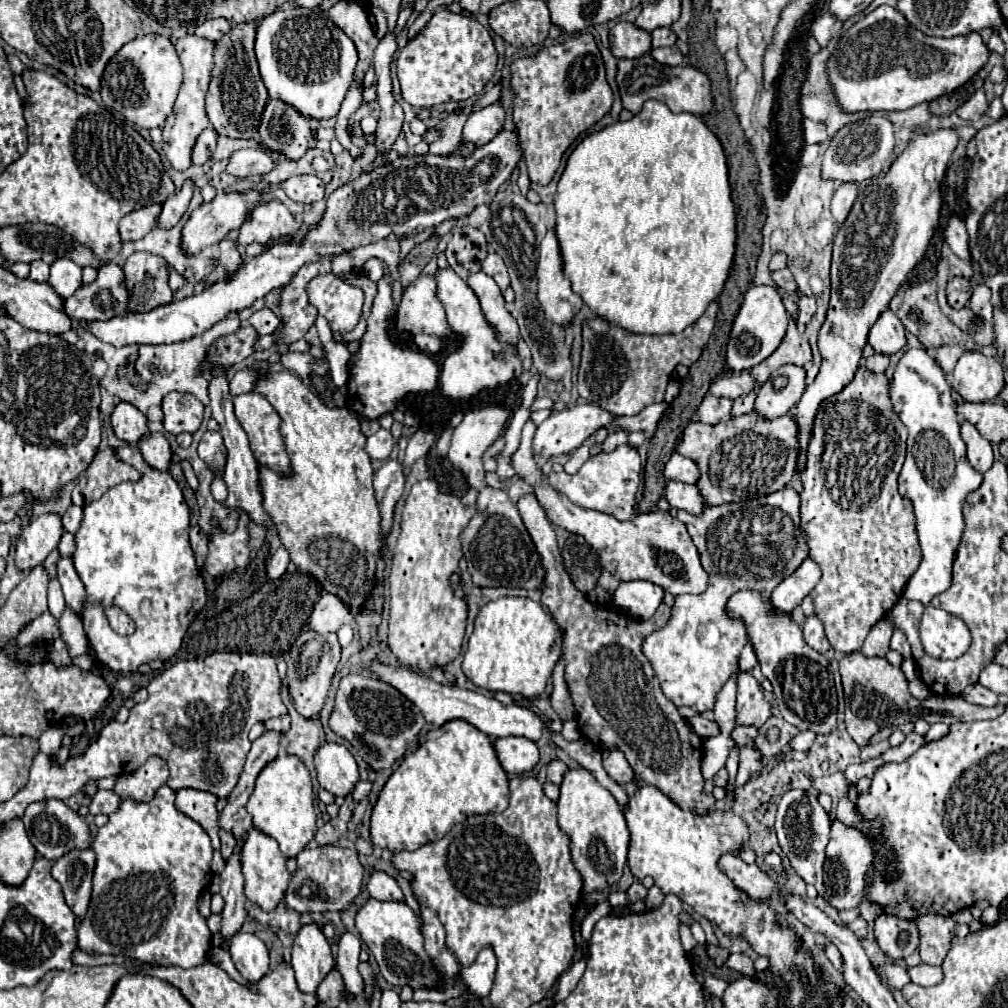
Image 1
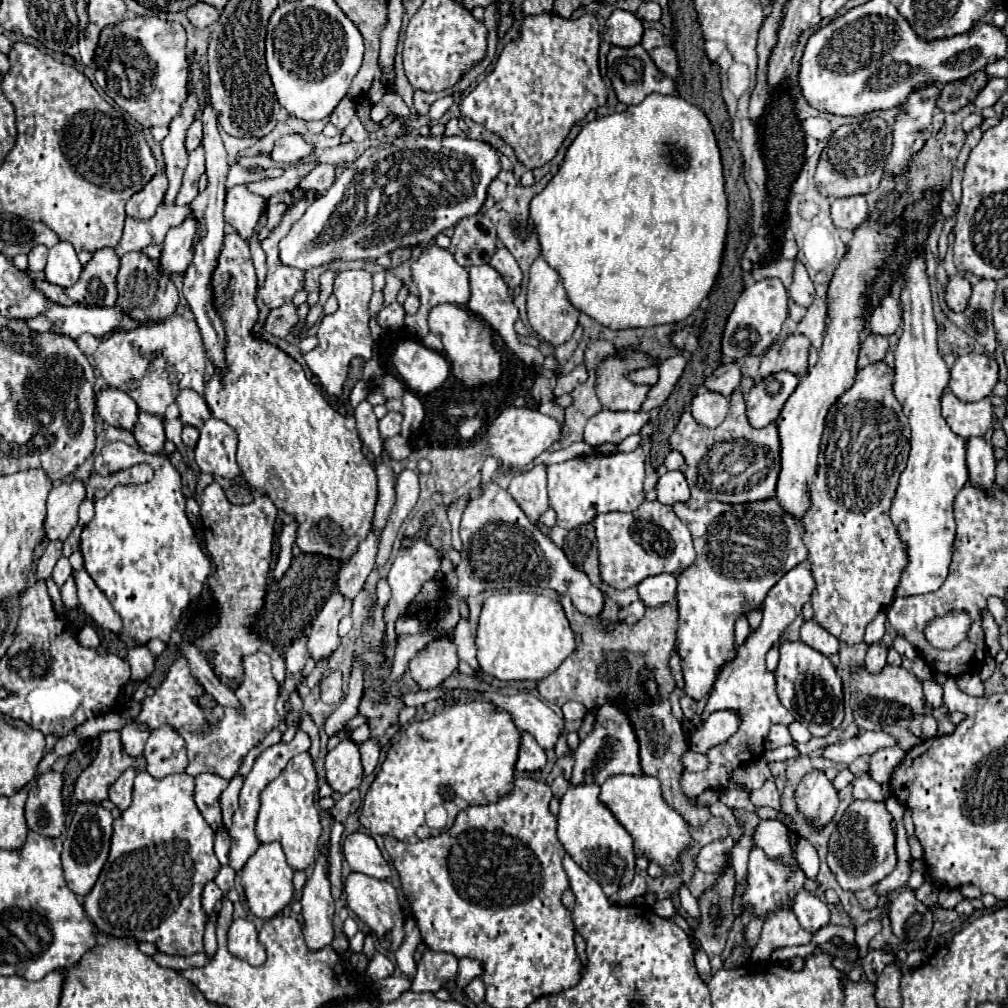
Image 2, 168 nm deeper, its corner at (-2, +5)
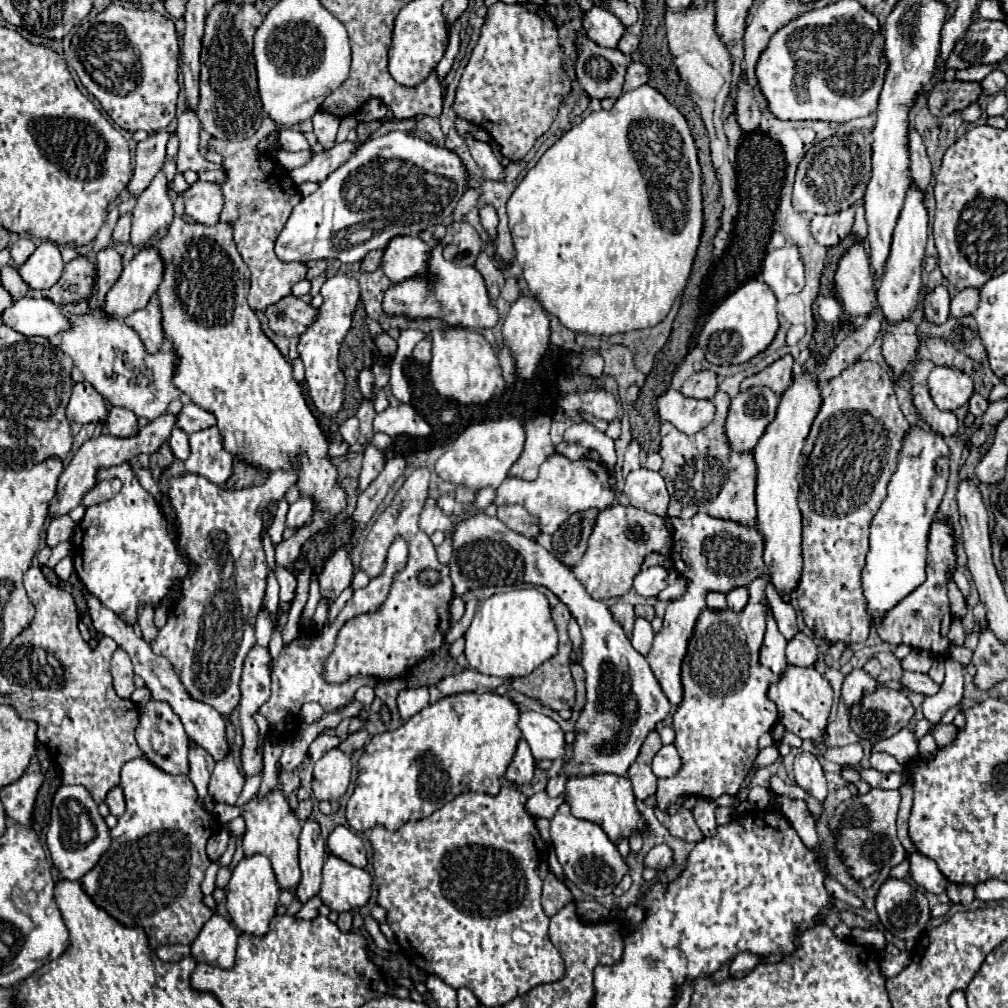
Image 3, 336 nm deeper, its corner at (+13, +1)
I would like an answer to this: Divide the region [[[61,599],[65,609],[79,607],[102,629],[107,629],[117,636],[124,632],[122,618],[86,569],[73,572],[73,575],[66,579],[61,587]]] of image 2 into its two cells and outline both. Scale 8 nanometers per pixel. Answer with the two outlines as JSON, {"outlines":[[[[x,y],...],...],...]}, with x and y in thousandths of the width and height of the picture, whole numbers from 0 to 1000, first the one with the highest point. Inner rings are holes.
{"outlines":[[[[85,564],[72,567],[76,581],[77,602],[89,611],[96,621],[106,624],[114,630],[123,627],[121,613],[114,607],[107,592],[95,581]]],[[[69,570],[63,581],[61,582],[61,594],[64,604],[75,604],[77,602],[76,581],[72,570]]]]}

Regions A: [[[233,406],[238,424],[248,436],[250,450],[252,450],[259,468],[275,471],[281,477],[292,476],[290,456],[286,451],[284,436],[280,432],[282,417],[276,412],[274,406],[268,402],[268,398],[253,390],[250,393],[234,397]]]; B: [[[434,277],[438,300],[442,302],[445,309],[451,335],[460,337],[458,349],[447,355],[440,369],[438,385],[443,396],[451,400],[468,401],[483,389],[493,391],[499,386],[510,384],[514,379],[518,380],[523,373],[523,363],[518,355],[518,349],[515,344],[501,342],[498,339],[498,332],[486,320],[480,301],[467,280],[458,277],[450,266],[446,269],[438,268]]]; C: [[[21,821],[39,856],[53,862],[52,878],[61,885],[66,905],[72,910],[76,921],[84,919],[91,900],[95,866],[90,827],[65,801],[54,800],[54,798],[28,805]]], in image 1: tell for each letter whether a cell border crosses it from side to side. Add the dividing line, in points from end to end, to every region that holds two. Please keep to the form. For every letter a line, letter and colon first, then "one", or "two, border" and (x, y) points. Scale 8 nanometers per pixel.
A: one
B: one
C: two, border (90, 848), (70, 850), (53, 862)

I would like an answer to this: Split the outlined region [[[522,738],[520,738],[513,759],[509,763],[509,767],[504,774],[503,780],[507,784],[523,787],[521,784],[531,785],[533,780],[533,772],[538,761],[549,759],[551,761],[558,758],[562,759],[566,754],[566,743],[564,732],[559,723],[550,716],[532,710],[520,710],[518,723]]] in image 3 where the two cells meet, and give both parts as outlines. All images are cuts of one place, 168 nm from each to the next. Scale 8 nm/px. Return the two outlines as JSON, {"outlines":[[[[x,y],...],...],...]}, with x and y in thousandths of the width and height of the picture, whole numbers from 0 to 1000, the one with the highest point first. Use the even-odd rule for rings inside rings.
{"outlines":[[[[516,704],[514,721],[533,756],[558,753],[562,748],[559,723],[546,710],[528,704]]],[[[516,732],[509,753],[500,768],[499,774],[503,778],[519,781],[517,778],[527,779],[529,766],[531,765],[533,755],[530,754],[526,740],[521,732]]]]}

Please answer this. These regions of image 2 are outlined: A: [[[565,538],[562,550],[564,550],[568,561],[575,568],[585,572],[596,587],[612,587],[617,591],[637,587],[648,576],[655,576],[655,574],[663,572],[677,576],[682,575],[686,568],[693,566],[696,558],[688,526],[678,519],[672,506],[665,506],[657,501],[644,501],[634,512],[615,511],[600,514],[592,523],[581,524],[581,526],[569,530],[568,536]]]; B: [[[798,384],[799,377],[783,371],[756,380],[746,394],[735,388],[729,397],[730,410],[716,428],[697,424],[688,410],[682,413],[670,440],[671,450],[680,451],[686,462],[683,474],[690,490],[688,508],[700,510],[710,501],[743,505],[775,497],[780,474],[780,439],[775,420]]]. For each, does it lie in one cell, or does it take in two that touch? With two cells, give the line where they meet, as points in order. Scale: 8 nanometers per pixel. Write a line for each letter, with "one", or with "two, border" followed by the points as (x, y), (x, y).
A: two, border (592, 523), (598, 554), (599, 577), (604, 586)
B: two, border (744, 393), (747, 421), (756, 428), (774, 423)

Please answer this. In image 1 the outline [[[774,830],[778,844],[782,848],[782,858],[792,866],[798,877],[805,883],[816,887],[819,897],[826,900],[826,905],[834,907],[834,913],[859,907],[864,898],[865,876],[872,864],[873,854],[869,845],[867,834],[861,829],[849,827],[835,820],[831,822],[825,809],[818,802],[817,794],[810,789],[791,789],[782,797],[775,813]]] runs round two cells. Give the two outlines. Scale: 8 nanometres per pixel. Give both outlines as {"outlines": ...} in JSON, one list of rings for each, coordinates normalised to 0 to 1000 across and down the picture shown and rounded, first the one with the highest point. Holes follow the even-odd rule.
{"outlines":[[[[785,783],[776,791],[769,807],[768,823],[776,841],[776,851],[786,859],[792,870],[810,880],[813,891],[818,889],[816,861],[825,815],[804,783]]],[[[831,813],[825,815],[816,861],[818,881],[816,894],[819,893],[819,898],[827,900],[827,906],[852,900],[852,896],[857,891],[859,865],[865,857],[865,853],[866,847],[858,825],[837,818]]]]}

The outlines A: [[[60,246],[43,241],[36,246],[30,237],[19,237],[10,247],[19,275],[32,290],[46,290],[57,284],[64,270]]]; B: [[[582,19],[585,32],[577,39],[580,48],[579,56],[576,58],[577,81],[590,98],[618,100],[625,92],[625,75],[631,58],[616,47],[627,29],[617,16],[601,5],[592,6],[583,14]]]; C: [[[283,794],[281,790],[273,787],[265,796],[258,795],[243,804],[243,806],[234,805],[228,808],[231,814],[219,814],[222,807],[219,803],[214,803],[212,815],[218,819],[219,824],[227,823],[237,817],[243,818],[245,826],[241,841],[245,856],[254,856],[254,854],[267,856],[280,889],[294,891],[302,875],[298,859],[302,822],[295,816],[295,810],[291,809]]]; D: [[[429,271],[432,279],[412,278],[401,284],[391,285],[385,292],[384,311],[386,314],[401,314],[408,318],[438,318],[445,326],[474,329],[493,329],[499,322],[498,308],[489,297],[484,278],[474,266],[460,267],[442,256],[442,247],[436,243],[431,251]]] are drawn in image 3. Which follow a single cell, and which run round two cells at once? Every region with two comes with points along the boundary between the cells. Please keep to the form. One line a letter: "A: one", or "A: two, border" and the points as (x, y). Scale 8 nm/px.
A: two, border (36, 246), (27, 258), (17, 268)
B: two, border (583, 34), (603, 47), (615, 47)
C: one
D: one

